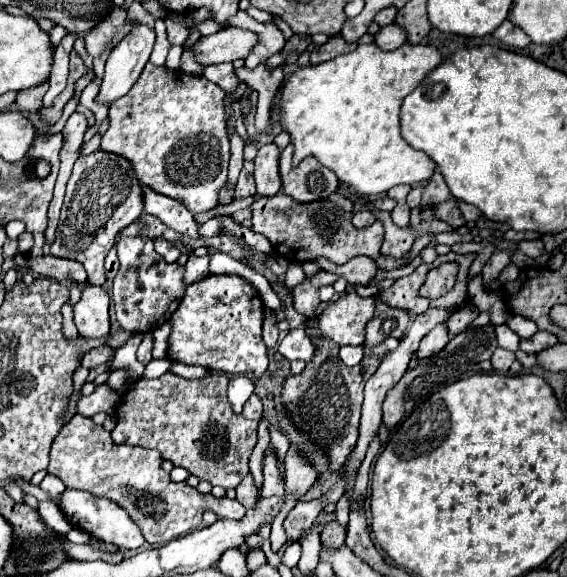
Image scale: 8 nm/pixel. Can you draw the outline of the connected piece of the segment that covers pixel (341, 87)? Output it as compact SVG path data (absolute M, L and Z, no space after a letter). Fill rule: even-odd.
M359 44L353 52L341 54L329 62L297 68L283 84L279 100L279 124L291 136L295 148L293 166L307 156L315 156L325 168L333 170L341 182L367 196L385 194L397 184L417 184L403 180L427 182L433 176L435 164L425 152L413 150L401 138L399 108L403 98L415 90L415 84L419 84L419 80L423 80L423 76L427 76L427 72L441 62L443 58L435 46L403 44L397 50L385 52L375 44Z

